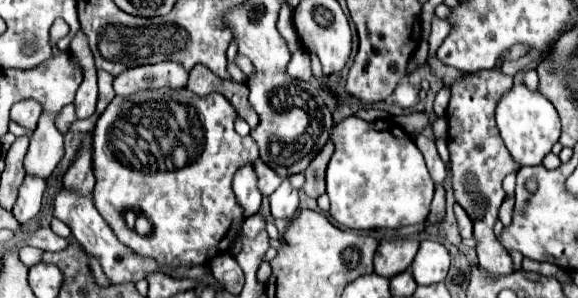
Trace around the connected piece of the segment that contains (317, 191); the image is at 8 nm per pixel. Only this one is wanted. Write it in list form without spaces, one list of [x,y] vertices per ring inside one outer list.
[[[329,141],[323,147],[321,155],[317,155],[317,159],[313,159],[313,163],[305,169],[307,181],[303,185],[303,191],[313,199],[317,199],[319,195],[325,193],[325,169],[327,169],[331,155],[333,155],[333,141]]]

